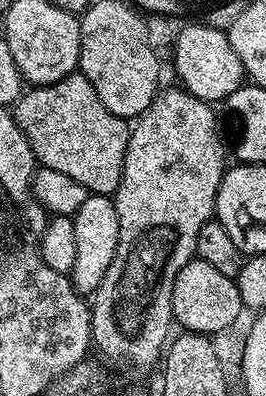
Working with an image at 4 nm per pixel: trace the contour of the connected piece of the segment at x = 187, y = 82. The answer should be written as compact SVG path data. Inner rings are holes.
M204 21L192 23L177 33L172 63L180 78L179 86L209 105L216 105L219 99L220 102L228 100L230 93L234 93L246 79L242 61L238 61L238 53L234 53L227 34Z

